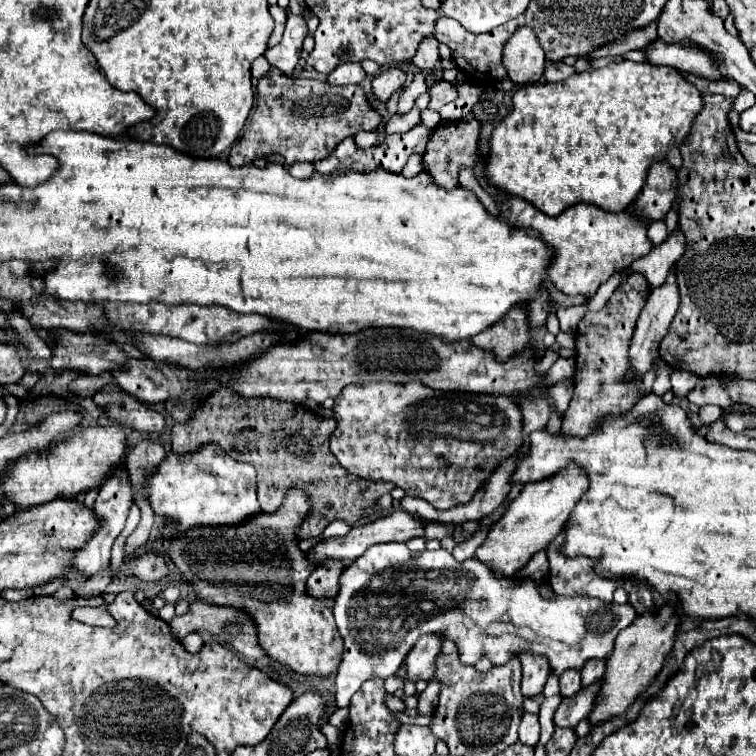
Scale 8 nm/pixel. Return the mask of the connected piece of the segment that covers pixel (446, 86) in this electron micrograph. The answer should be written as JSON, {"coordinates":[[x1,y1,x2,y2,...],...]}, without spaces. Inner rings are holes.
{"coordinates":[[434,81,430,87,428,87,428,93,430,93,430,105,428,109,432,111,440,111,446,103,454,101,456,99,456,87,450,85,448,81]]}

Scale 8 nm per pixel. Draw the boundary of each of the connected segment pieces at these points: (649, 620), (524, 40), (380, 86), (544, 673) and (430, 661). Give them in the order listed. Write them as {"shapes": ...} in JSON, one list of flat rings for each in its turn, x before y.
{"shapes":[[[664,607,660,609,658,615,644,613,636,617,636,621,628,629,620,631,620,635,616,637,614,651,606,661,606,673,602,677,600,695,596,695,596,703,588,715,590,727,598,727,604,719,626,715,630,703,634,703,634,699,638,699,640,693,646,691,646,687,658,677,662,663,672,651,676,629,678,629,678,619,672,615,672,607]],[[520,27,520,31,508,39,508,45,504,45,502,51,502,65,508,71,508,79,512,79,518,87,540,83,546,59,538,37,530,27]],[[386,67,382,69,374,81,372,81,372,87,374,87,374,93,382,99,382,101,388,101,388,97,400,87,406,83,406,73,398,67]],[[522,653,522,695,528,699,534,699,538,693,542,693,546,679,550,675,548,661,542,655,532,655,532,653]],[[432,635,420,637,416,647,406,657,408,681,416,683,420,679,426,679,426,681,432,679,434,659,436,659,436,655,440,651,440,645,442,645,442,641,438,637,432,637]]]}

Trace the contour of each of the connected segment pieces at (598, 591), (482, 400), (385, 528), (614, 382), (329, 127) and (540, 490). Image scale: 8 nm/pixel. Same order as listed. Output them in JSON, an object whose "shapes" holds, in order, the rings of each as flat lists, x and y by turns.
{"shapes":[[[560,533,548,551,550,561,550,587,558,595,576,595,584,593,590,597,598,597,604,601,612,601,612,593,618,587,616,579,602,579,594,573,592,559,588,557,564,557,558,553,558,547,564,543,564,535]],[[418,381,348,385,334,403,334,419,338,427,330,435,330,451,346,471,368,481,390,481,402,487,406,495,426,499,434,509,468,503,494,469,522,445,522,415,518,405,508,397,434,391]],[[396,509,380,519,374,519,370,523,364,523,364,525,358,525,358,527,352,527,350,533,346,537,330,537,330,539,320,539,310,551,308,551,308,559,314,561,316,565,324,563,324,559,340,559,344,565,350,565,354,559,358,559,370,545,376,545,376,543,390,543,390,541,398,541,398,543,404,543,412,537,422,537,424,535,424,529,422,529,422,521,414,519,412,515,408,515,404,509]],[[632,273,608,299,608,303,596,311,586,313,576,331,576,387,570,407,564,413,562,431,570,435,588,435,594,425,606,415,622,415,642,397,642,379,634,385,626,381,630,373,628,347,634,335,636,319,644,307,648,295,648,281,640,273]],[[272,71,258,81,256,93,258,105,248,117,240,139,230,149,228,163,232,167,242,167,270,155,282,155,286,165,298,161,316,163,326,159,346,137,358,131,376,131,384,123,360,85,332,87,318,79,288,77]],[[574,463,564,467,564,471,558,471,552,479,544,479,540,483,528,483,520,491,520,495,508,505,506,513,492,525,486,539,476,549,476,557,492,571,502,573,504,577,516,575,536,551,546,549,548,543,562,531,570,511,574,509,576,501,586,489,588,489,588,477]]]}

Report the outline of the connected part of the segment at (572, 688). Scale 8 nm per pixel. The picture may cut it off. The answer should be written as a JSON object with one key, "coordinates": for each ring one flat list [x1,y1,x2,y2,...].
{"coordinates":[[564,671,560,675,560,695,562,697,572,697,580,691,580,673,578,671]]}

